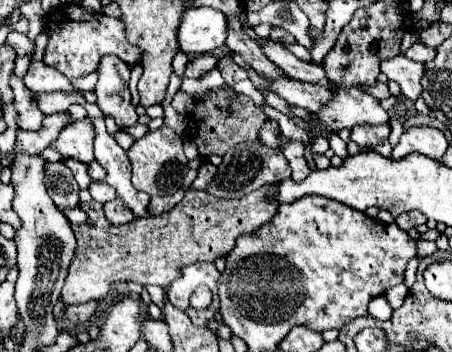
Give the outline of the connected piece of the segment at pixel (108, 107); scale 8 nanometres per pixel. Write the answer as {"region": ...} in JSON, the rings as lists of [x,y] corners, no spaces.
{"region":[[[103,56],[97,74],[97,106],[103,110],[103,114],[113,116],[119,128],[133,126],[139,116],[131,104],[129,64],[125,64],[117,56]]]}

